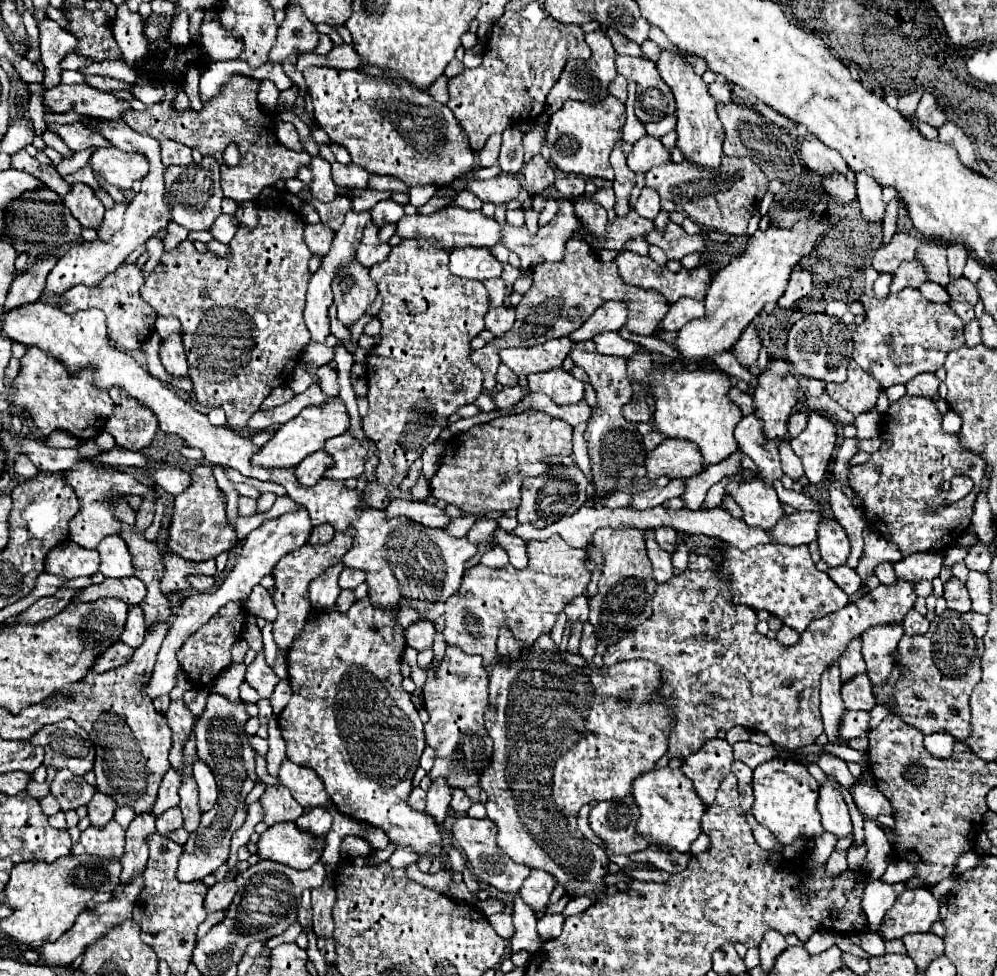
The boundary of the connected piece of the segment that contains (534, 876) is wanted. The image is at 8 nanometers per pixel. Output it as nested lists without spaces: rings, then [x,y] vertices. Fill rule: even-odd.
[[[533,868],[529,878],[523,882],[523,888],[521,888],[519,894],[537,912],[537,918],[541,918],[547,910],[547,902],[549,902],[549,896],[551,896],[555,886],[557,886],[555,876],[551,878],[551,874],[547,874],[545,870],[535,870]]]

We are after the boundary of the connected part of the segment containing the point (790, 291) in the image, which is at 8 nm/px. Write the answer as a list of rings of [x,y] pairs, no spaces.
[[[793,270],[791,272],[791,278],[789,278],[789,286],[785,290],[785,294],[779,298],[779,306],[781,308],[789,308],[791,304],[795,304],[797,300],[805,298],[807,294],[811,292],[811,282],[809,278],[805,278],[805,272],[803,270]]]

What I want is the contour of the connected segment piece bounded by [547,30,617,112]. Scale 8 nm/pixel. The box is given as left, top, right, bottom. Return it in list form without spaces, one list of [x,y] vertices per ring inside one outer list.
[[[601,30],[585,34],[585,40],[587,40],[589,48],[593,50],[593,54],[591,54],[589,60],[571,60],[571,62],[565,66],[559,82],[557,82],[557,84],[551,88],[551,92],[547,94],[547,110],[549,110],[549,112],[561,110],[561,106],[563,106],[567,100],[599,102],[599,100],[603,100],[603,98],[609,94],[609,84],[611,84],[613,78],[617,76],[613,44],[611,44],[611,40],[609,40]]]

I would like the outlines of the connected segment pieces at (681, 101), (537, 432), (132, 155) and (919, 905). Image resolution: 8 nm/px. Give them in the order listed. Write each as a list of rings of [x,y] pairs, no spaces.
[[[661,50],[657,58],[657,72],[663,78],[663,82],[671,88],[675,100],[677,100],[677,148],[685,154],[687,160],[699,162],[699,166],[715,168],[721,164],[723,158],[723,126],[715,112],[715,100],[707,92],[707,84],[701,76],[693,72],[693,64],[685,58],[681,58],[675,52]]]
[[[535,408],[473,426],[447,442],[441,466],[431,480],[431,494],[437,500],[459,506],[467,516],[517,508],[523,478],[539,476],[549,468],[541,458],[571,454],[571,432],[571,424]]]
[[[97,148],[89,160],[95,174],[101,174],[109,184],[121,190],[131,190],[135,180],[149,172],[149,160],[139,152],[123,152],[117,148]]]
[[[925,888],[903,890],[895,906],[885,914],[881,924],[881,936],[885,940],[903,938],[905,934],[929,932],[931,924],[939,920],[939,900]]]

